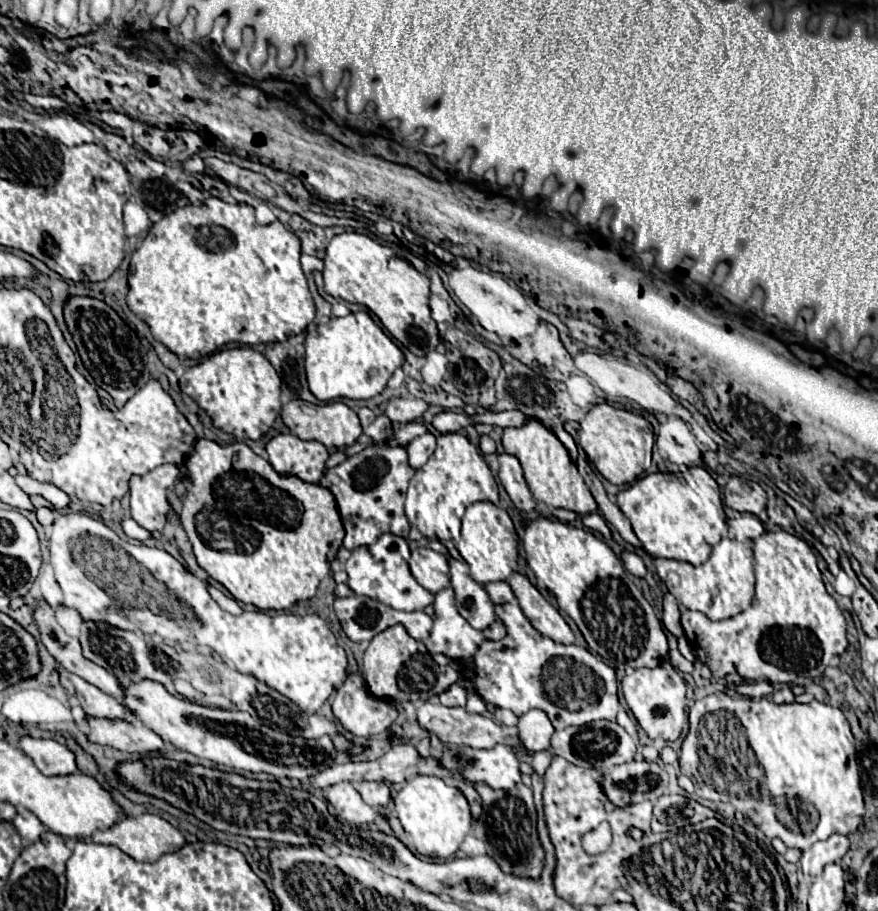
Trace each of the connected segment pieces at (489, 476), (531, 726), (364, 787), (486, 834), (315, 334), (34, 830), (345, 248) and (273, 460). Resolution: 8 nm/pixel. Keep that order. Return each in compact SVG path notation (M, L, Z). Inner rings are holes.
M440 434L438 436L438 448L436 452L430 456L430 460L416 470L414 478L410 480L408 486L408 494L406 494L406 516L410 520L412 526L416 526L426 538L438 538L442 542L446 540L456 540L460 538L460 528L462 528L462 514L466 510L466 506L474 504L474 502L492 502L498 504L498 484L494 480L492 470L488 468L488 464L484 462L484 458L480 456L480 450L464 436L464 434Z
M530 710L520 716L518 734L520 734L522 746L528 752L542 752L542 750L548 750L550 746L554 726L550 724L548 716L542 710Z
M362 782L356 784L356 788L368 806L380 808L390 802L390 788L384 782Z
M522 782L514 790L492 790L486 784L474 784L482 796L484 812L474 822L474 834L484 842L486 852L500 864L508 874L538 878L542 872L544 850L536 834L536 808L532 800L532 790Z
M360 312L360 320L348 314L346 318L330 318L326 324L312 326L304 346L308 386L322 402L336 398L372 398L386 388L394 370L404 362L402 350L384 334L368 312Z
M20 808L18 814L16 814L16 818L12 822L14 822L16 830L22 836L24 846L30 846L32 842L36 842L42 836L42 832L46 830L46 826L30 810L26 810L26 808Z
M344 232L332 238L332 242L326 248L326 256L324 256L324 290L336 300L356 302L372 310L380 318L384 328L416 356L426 356L440 342L436 322L430 316L430 306L428 306L430 280L426 278L426 274L420 274L410 262L398 258L388 246L382 246L364 234Z
M278 434L266 444L268 460L282 474L296 474L316 484L324 474L328 452L320 442L304 442L294 434Z

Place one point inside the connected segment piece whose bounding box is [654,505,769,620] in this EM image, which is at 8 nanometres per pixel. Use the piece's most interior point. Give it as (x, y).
(723, 586)

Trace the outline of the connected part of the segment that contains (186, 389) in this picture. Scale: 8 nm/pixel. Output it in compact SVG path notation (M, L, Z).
M228 348L220 350L184 372L180 378L180 388L184 394L192 396L202 410L212 418L212 424L240 440L262 438L278 418L282 380L274 366L252 348Z

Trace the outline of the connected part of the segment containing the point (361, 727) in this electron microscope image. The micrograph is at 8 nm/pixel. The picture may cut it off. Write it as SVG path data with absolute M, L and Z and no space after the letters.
M358 672L350 674L346 678L346 682L342 684L342 688L338 688L334 702L332 702L332 712L348 732L352 732L354 736L362 736L362 738L370 738L374 734L386 732L394 724L394 720L398 718L396 704L392 700L376 698L374 694L370 694L364 678Z

